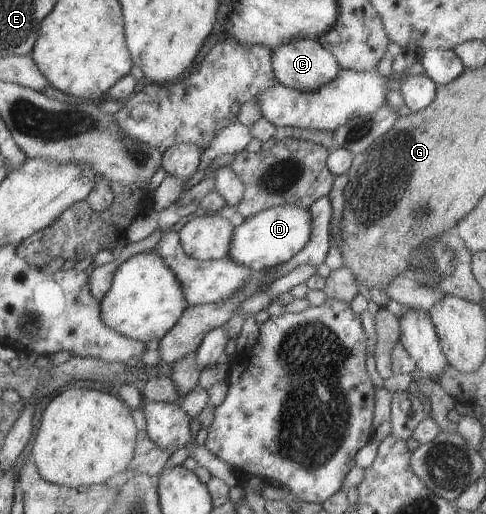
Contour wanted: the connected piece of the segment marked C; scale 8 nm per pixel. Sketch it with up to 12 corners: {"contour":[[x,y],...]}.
{"contour":[[316,40],[272,51],[273,77],[297,92],[337,78],[337,60]]}

